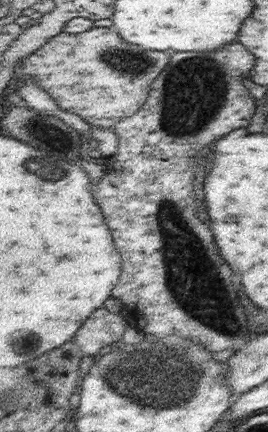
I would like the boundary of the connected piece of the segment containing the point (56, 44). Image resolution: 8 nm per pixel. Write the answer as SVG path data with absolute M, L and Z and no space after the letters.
M116 26L94 27L80 34L72 34L65 30L25 59L20 75L34 76L65 111L83 116L93 126L117 128L125 118L134 117L141 112L149 101L157 78L173 60L168 54L171 53L153 52L126 42Z

